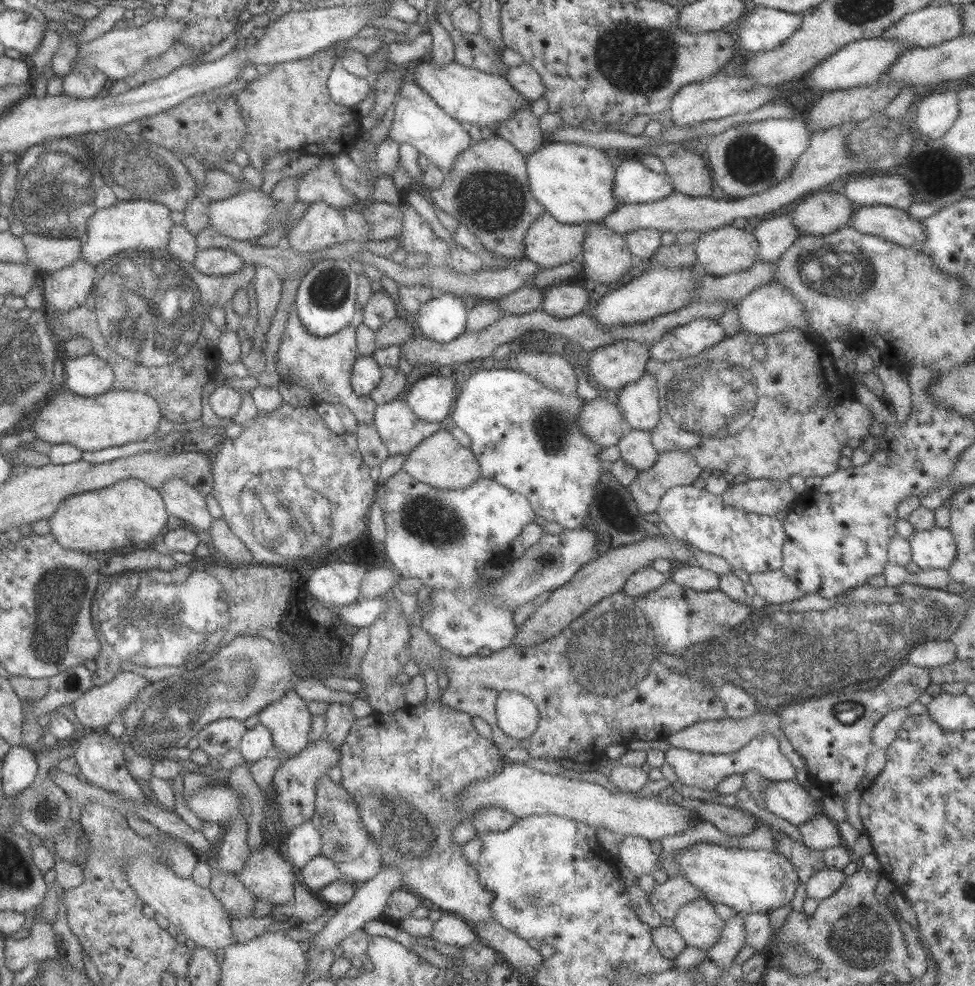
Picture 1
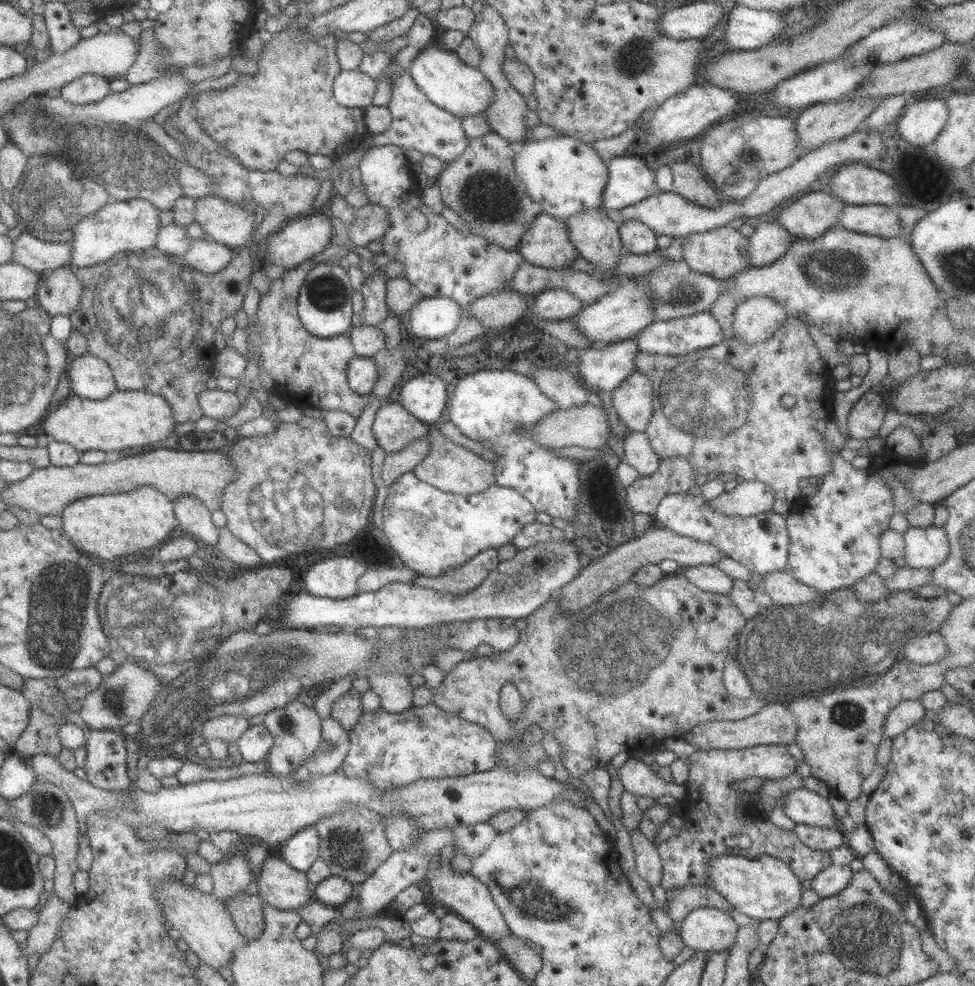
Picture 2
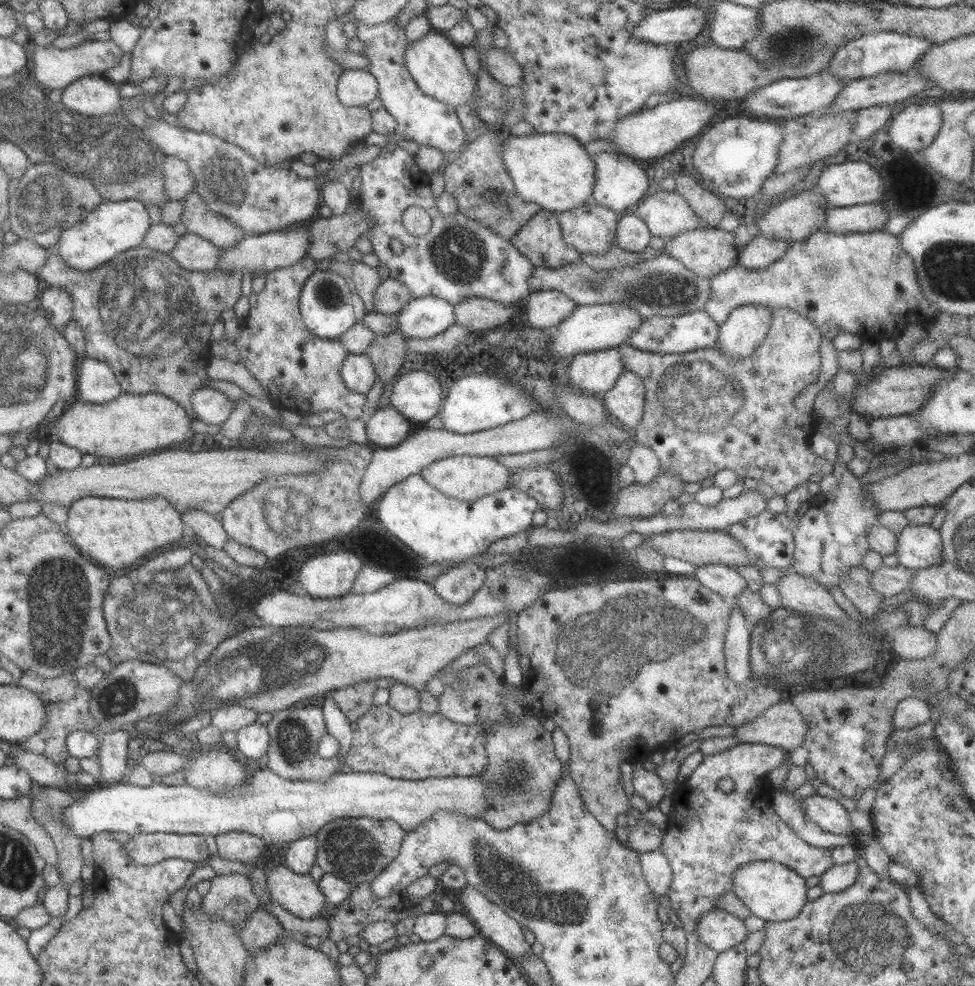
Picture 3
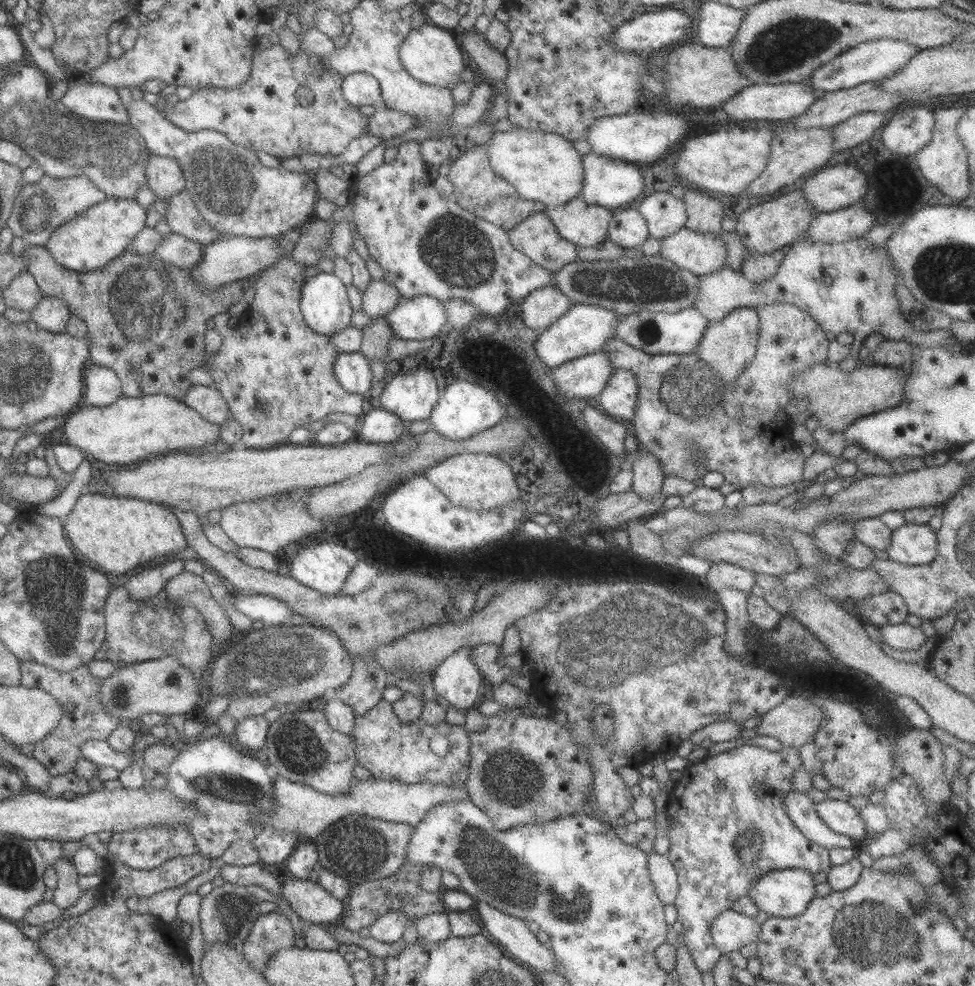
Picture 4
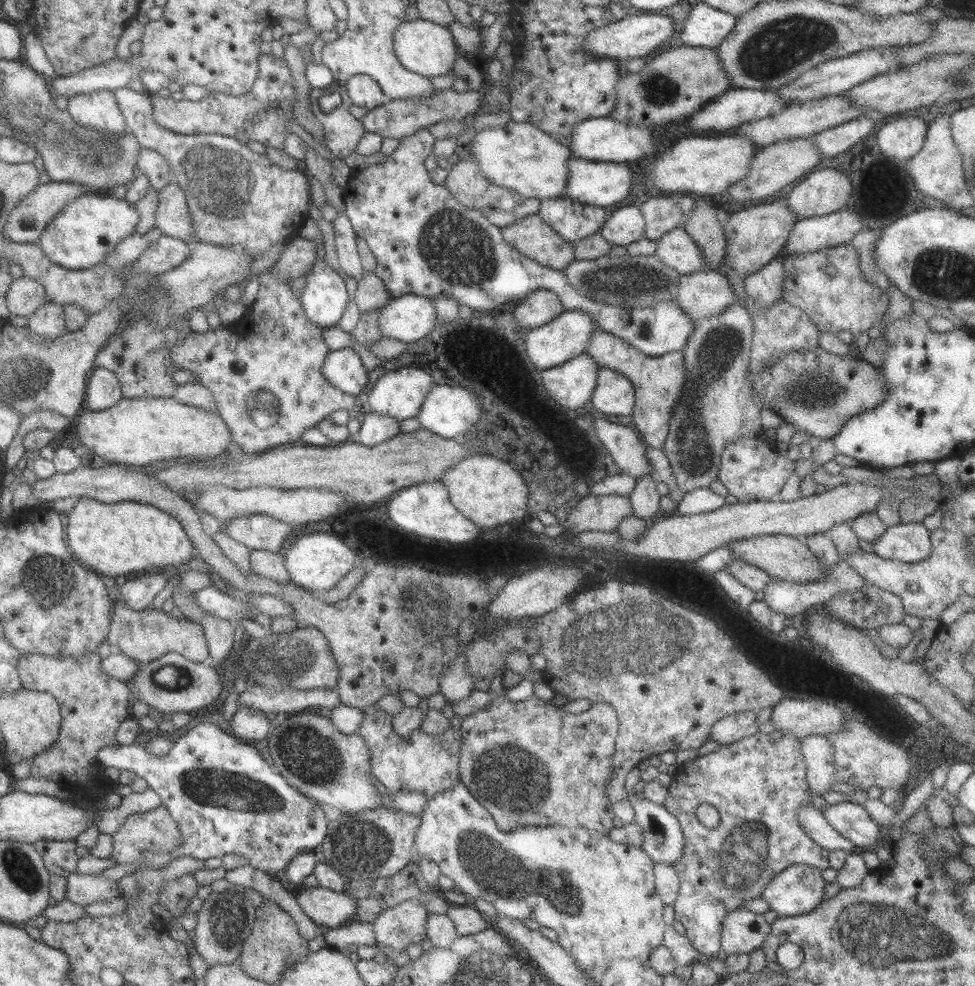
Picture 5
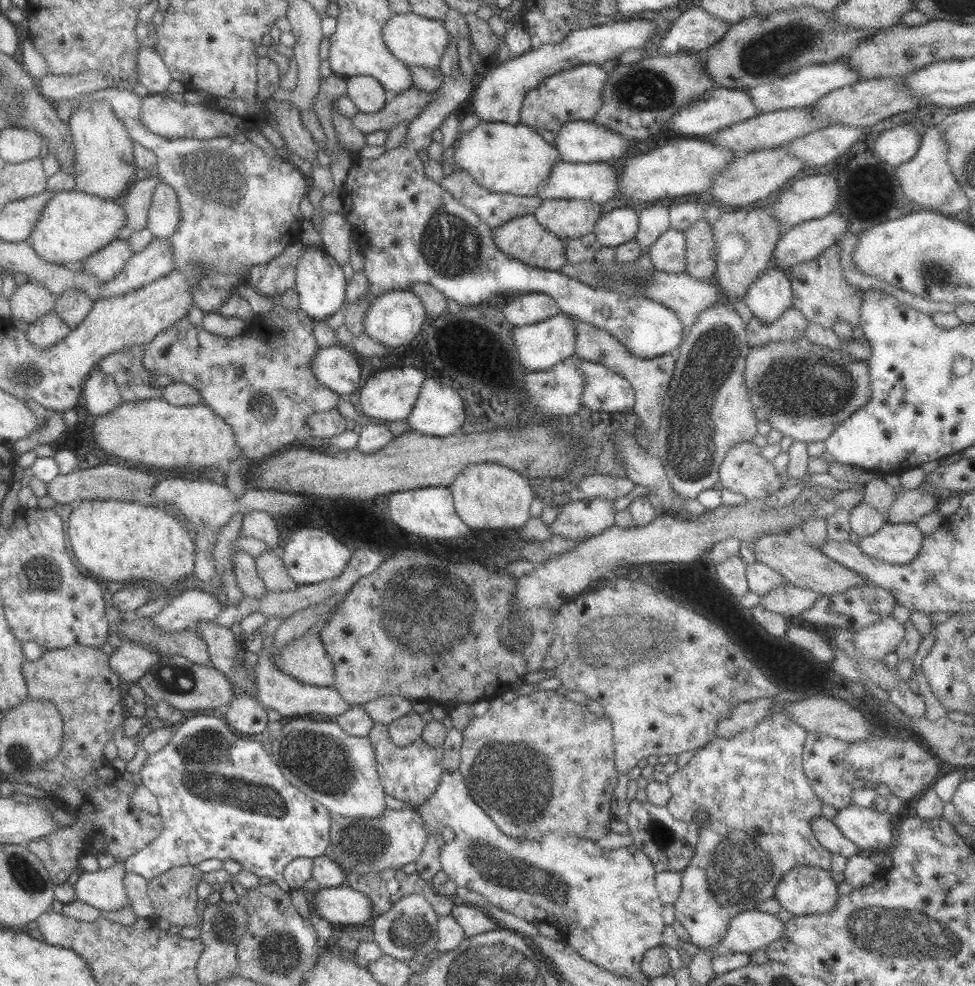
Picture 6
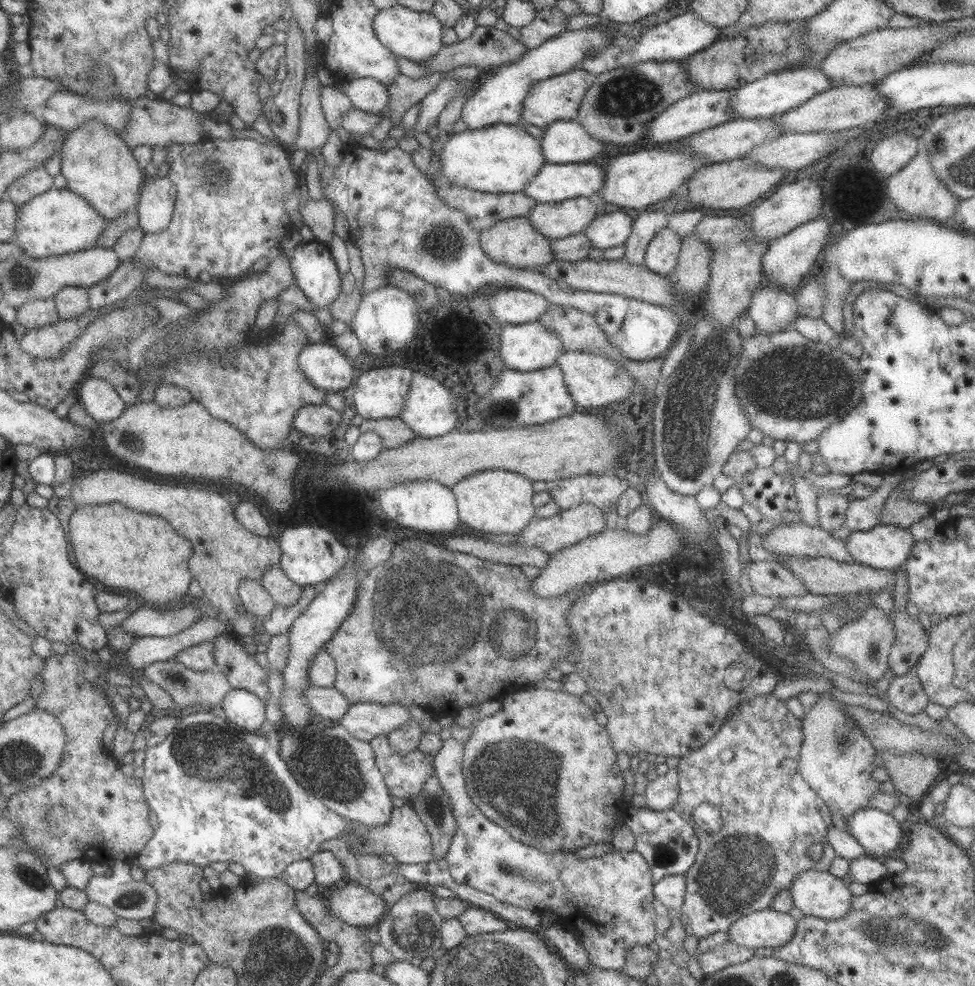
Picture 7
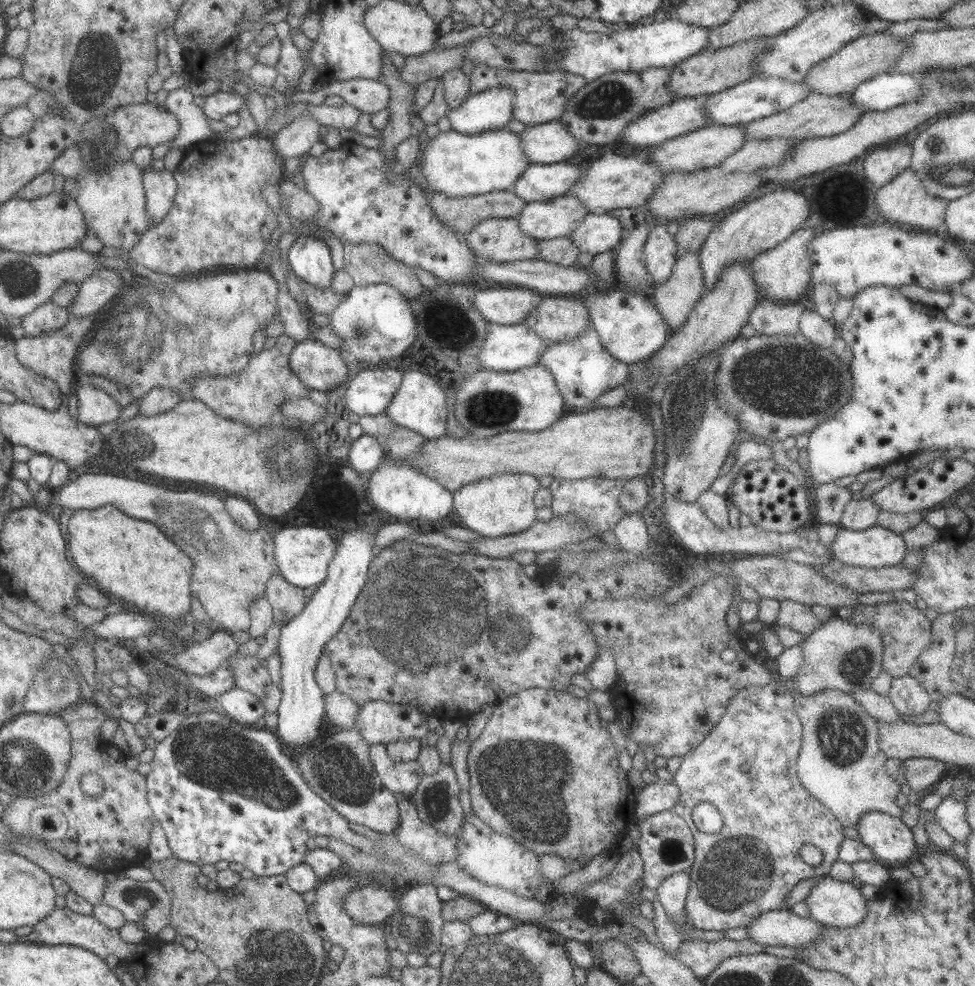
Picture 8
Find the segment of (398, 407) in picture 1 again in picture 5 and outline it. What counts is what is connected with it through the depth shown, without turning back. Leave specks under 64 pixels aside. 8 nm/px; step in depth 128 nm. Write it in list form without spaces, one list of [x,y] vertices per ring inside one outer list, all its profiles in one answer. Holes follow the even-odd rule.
[[[365,410],[360,417],[360,426],[356,435],[359,443],[373,446],[393,438],[399,432],[399,421],[385,414]]]

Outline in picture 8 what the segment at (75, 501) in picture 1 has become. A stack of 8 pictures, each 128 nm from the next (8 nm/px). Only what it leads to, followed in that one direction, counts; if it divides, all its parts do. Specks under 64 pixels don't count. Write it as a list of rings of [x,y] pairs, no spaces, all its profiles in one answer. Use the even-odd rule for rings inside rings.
[[[103,505],[91,510],[75,510],[68,519],[67,534],[67,550],[71,553],[73,562],[79,567],[82,575],[91,576],[99,584],[99,590],[103,594],[115,596],[125,604],[131,604],[140,613],[151,617],[159,616],[169,622],[179,620],[189,612],[191,572],[194,572],[191,560],[153,524],[131,520],[114,506]]]

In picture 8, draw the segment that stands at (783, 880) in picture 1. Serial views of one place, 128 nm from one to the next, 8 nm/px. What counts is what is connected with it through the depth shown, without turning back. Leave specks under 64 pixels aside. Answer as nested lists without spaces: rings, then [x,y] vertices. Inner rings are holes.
[[[821,875],[815,879],[815,886],[809,890],[809,894],[803,898],[809,910],[808,917],[835,928],[851,928],[857,926],[865,914],[867,914],[866,899],[861,895],[859,889],[849,882],[831,878],[828,875]]]

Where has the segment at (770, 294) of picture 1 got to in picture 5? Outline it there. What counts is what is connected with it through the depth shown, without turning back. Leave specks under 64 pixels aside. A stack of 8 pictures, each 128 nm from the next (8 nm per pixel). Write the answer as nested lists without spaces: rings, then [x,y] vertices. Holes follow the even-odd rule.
[[[742,303],[727,305],[720,315],[709,316],[694,322],[695,327],[683,348],[685,362],[685,381],[678,400],[675,401],[669,415],[669,430],[663,441],[662,452],[667,457],[676,486],[680,491],[691,492],[695,488],[707,488],[712,480],[721,477],[720,456],[727,442],[733,442],[739,436],[756,436],[763,432],[760,425],[760,406],[755,403],[755,395],[750,380],[748,366],[750,362],[753,322]]]

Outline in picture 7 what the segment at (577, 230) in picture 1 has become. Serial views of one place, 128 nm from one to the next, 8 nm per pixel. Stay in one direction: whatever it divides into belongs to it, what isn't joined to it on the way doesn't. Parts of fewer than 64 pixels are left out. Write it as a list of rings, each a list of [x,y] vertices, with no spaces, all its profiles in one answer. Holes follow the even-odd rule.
[[[523,216],[501,219],[489,228],[483,229],[479,233],[478,244],[489,259],[501,262],[505,266],[537,270],[537,267],[555,259],[552,256],[551,240],[533,230],[529,220]]]

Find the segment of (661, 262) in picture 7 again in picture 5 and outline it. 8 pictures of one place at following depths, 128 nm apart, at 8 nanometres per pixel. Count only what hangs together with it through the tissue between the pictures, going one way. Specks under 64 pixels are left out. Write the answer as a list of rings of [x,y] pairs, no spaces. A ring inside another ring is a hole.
[[[681,226],[660,236],[656,241],[654,256],[665,266],[679,272],[679,275],[707,270],[705,259],[702,258],[696,244],[691,241],[690,236]]]

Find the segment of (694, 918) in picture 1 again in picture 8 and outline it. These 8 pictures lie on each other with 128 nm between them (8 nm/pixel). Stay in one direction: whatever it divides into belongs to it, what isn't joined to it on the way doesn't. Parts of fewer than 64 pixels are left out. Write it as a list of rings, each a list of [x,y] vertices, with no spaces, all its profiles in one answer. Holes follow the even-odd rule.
[[[787,908],[763,912],[745,929],[747,938],[755,943],[787,948],[809,944],[823,934],[821,923],[809,917],[799,917]]]

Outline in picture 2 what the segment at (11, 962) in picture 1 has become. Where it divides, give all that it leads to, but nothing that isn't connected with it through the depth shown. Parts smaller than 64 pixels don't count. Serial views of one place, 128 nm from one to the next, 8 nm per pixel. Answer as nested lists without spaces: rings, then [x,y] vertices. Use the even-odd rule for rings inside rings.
[[[53,892],[49,896],[44,896],[42,905],[35,924],[26,932],[25,943],[19,944],[21,955],[27,956],[34,953],[41,956],[43,953],[48,954],[51,946],[58,943],[57,931],[70,904],[61,901]]]

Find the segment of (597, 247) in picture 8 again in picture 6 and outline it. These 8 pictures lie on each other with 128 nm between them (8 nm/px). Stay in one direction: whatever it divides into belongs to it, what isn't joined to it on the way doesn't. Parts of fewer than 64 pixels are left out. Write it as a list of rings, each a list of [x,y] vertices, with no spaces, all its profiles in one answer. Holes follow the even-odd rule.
[[[605,208],[595,221],[593,234],[601,247],[615,248],[634,239],[639,229],[637,208]]]

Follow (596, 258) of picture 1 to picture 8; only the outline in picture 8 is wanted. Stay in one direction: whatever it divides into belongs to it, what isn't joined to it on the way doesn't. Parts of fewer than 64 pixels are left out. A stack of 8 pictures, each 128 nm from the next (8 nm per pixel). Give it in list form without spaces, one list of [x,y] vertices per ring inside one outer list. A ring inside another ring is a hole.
[[[569,194],[546,201],[524,203],[517,215],[519,230],[535,241],[567,237],[587,214],[585,206]]]

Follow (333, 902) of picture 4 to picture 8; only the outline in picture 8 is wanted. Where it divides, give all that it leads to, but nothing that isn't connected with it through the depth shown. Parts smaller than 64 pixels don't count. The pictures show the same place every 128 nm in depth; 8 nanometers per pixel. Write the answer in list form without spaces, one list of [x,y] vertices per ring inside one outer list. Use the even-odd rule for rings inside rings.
[[[377,885],[357,886],[343,896],[343,909],[345,909],[345,913],[347,913],[351,919],[355,919],[355,921],[361,924],[379,926],[385,925],[389,916],[399,908],[399,903],[397,902],[397,892],[387,891],[387,889],[383,889],[383,887],[378,887]]]

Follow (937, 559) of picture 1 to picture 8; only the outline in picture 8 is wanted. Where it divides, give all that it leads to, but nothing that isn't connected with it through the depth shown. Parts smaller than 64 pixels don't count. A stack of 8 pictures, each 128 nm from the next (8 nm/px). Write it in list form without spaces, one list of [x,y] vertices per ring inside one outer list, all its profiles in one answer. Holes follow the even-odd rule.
[[[877,524],[860,531],[841,527],[830,548],[843,564],[875,569],[899,565],[908,551],[901,533]]]

